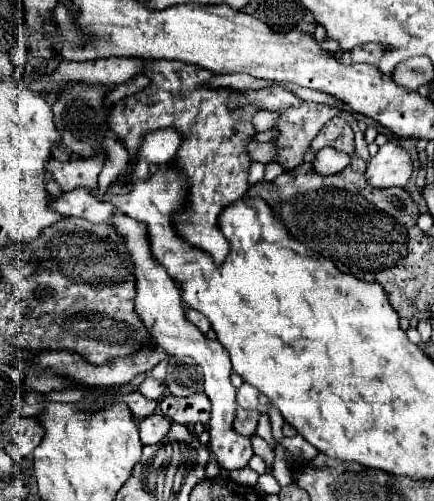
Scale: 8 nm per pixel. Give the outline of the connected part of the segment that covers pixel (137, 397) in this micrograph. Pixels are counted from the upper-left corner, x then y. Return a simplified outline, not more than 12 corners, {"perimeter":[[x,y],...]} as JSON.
{"perimeter":[[140,392],[118,396],[130,406],[134,418],[152,416],[158,406],[156,400]]}

